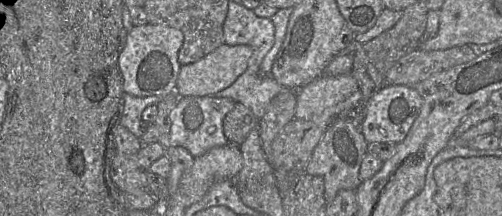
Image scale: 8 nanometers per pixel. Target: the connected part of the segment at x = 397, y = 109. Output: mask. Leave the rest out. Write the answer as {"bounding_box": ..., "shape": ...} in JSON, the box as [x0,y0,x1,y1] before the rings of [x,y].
{"bounding_box":[361,84,423,144],"shape":[[[385,84],[369,100],[366,114],[361,124],[361,132],[368,144],[381,142],[400,143],[407,136],[417,119],[423,104],[422,96],[412,86]]]}

